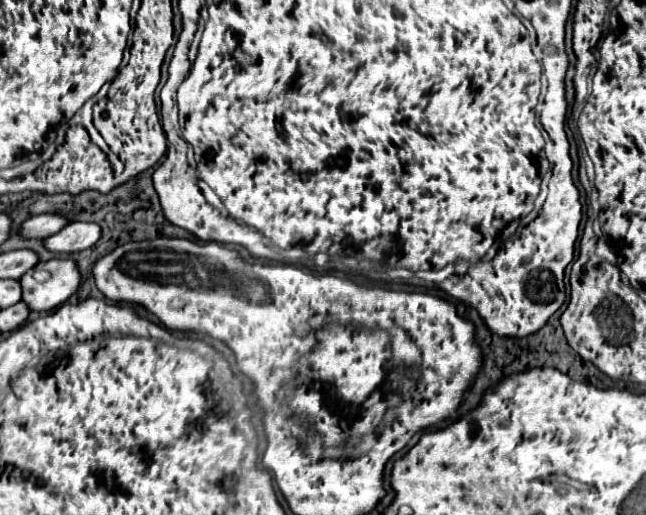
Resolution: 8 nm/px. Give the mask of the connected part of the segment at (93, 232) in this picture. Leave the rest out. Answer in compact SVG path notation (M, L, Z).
M73 222L61 232L45 238L45 246L53 252L73 254L91 248L101 238L101 226L95 222Z

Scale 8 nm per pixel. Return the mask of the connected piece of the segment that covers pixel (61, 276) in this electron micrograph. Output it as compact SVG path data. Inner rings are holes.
M73 260L39 262L21 278L23 302L35 312L49 312L65 304L79 290L81 280L81 272ZM35 270L49 270L53 276L47 282L37 282L33 278Z

